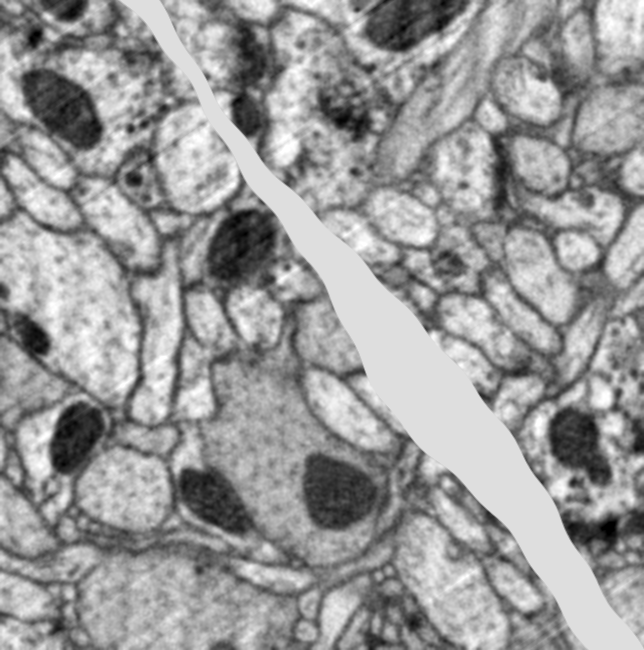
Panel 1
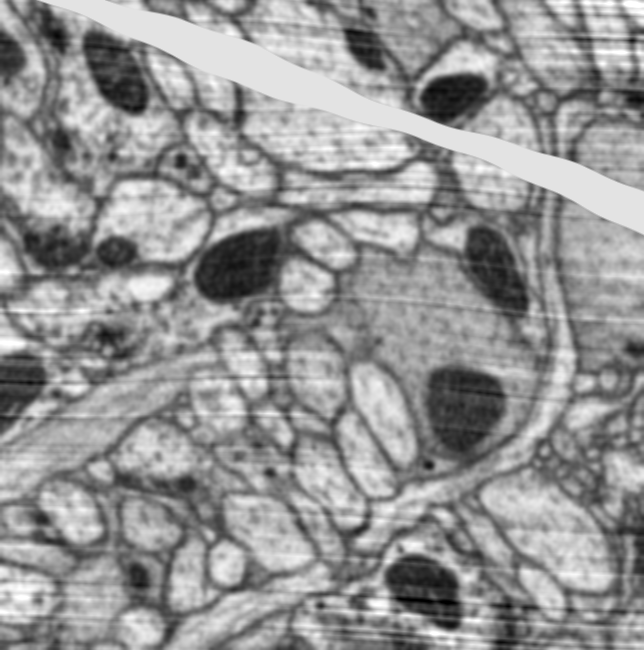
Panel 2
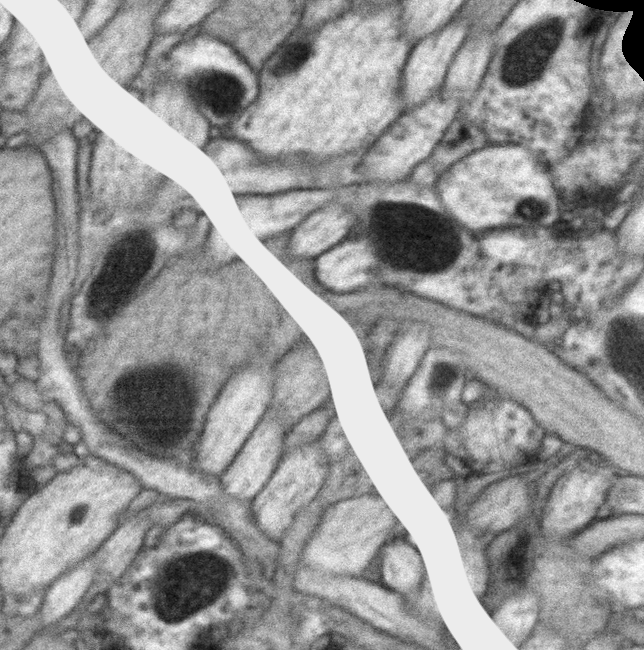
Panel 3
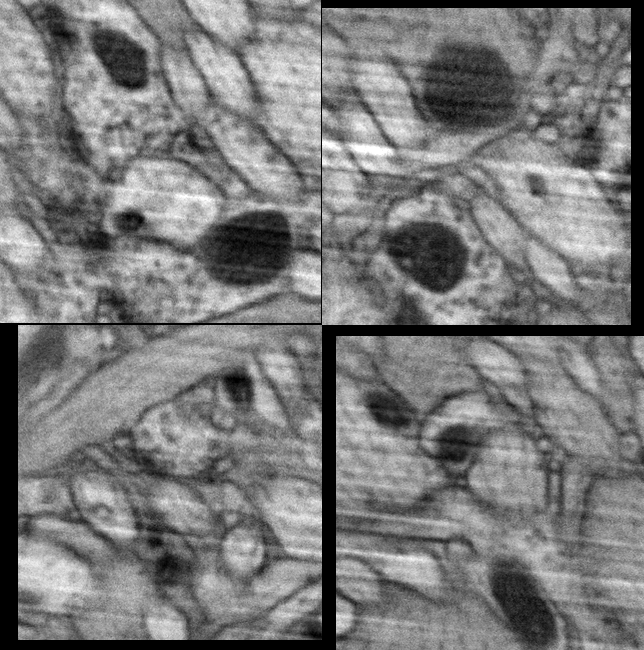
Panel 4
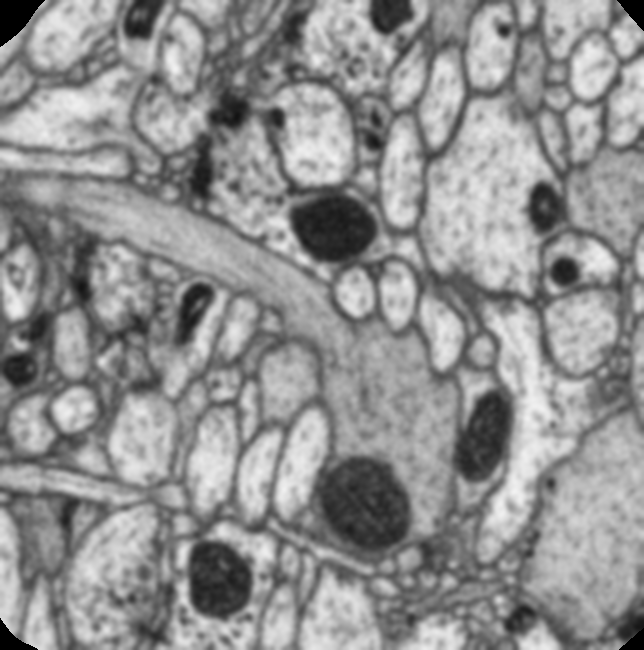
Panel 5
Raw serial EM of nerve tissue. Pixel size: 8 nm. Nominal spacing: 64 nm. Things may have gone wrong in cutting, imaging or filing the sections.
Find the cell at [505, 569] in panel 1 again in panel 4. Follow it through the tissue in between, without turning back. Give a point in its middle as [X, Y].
[550, 268]

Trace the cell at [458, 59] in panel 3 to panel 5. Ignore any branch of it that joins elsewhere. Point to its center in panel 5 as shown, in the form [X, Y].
[409, 81]

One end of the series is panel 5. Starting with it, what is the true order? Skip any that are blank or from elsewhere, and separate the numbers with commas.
5, 4, 3, 2, 1

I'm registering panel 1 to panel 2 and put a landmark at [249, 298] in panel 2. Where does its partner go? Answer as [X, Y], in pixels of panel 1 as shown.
[273, 263]

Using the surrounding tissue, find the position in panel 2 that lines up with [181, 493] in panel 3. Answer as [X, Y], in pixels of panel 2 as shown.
[440, 500]

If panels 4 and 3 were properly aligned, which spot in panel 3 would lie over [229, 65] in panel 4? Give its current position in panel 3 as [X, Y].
[419, 62]

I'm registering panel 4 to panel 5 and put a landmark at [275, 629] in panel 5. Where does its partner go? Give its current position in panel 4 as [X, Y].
[507, 244]

